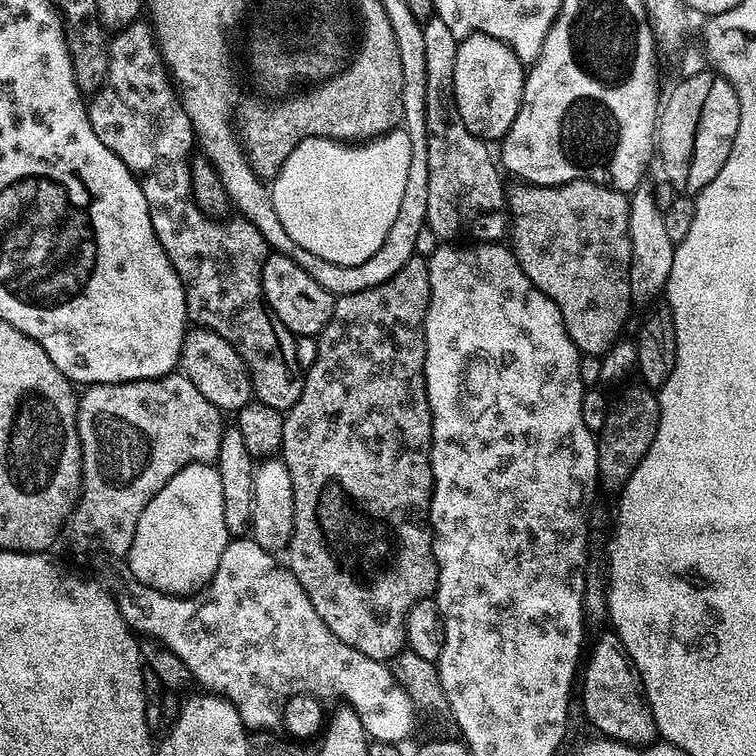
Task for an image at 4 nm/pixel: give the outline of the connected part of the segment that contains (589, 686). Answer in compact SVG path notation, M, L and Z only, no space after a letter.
M607 630L596 641L591 641L586 652L586 659L582 664L582 679L578 684L578 700L584 703L584 716L597 728L601 737L609 740L620 740L624 744L643 746L653 743L657 739L656 723L654 714L648 705L648 699L644 693L644 683L628 659L622 642L616 637L615 631Z

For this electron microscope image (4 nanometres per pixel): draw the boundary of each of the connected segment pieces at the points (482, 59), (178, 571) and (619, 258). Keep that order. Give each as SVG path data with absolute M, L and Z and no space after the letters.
M476 32L473 36L476 37L476 40L473 40L472 37L469 39L472 44L476 44L476 137L485 142L493 142L492 140L500 142L510 130L520 109L526 68L514 52L498 38L490 38L481 32Z
M197 462L188 464L182 470L178 470L178 474L174 474L174 478L170 478L170 482L166 482L166 486L162 486L162 490L158 490L158 494L154 494L154 498L150 498L146 510L142 510L142 518L138 518L138 526L134 530L134 542L130 546L126 557L126 566L132 571L132 576L138 578L138 582L142 582L159 592L168 592L171 596L193 595L199 592L204 585L211 582L212 575L218 570L218 562L222 562L222 554L226 550L230 539L226 528L225 515L223 514L223 500L222 480L216 466L208 462Z
M575 180L569 184L555 184L554 186L521 183L516 187L520 188L514 189L513 192L511 189L506 196L510 216L514 221L514 227L510 234L512 238L515 237L512 244L516 253L516 261L522 266L526 278L530 278L530 282L534 282L534 286L538 286L538 290L542 290L556 303L562 314L562 322L566 322L566 330L570 334L574 346L580 349L583 354L604 356L617 342L621 335L619 332L623 330L624 323L628 320L628 311L634 307L632 291L630 290L630 254L632 253L632 247L630 246L629 197L623 192L615 192L614 189L608 188L605 184L596 184L592 180Z

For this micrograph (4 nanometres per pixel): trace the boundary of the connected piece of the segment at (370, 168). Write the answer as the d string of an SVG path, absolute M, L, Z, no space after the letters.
M397 126L387 132L383 132L378 137L361 141L359 144L353 144L347 141L326 139L322 136L303 139L287 156L286 162L279 169L275 179L271 183L272 201L274 208L281 219L282 226L286 229L286 234L297 242L300 246L305 247L310 253L315 254L318 258L325 258L328 262L334 262L335 265L344 268L359 267L362 262L366 262L371 255L382 246L390 228L394 224L395 218L398 218L399 205L402 203L403 191L406 190L406 181L410 172L410 138L407 129Z

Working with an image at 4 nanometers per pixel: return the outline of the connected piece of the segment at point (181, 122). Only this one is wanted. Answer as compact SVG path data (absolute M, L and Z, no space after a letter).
M143 22L130 23L124 28L119 29L119 31L111 37L108 46L108 76L105 78L104 84L96 89L94 95L87 101L90 126L94 126L94 134L98 134L98 139L100 139L107 148L114 150L114 154L118 154L118 158L122 158L122 162L132 171L132 175L140 181L142 194L146 194L146 206L150 210L150 222L154 226L154 234L158 238L158 242L162 242L162 250L166 250L166 258L170 258L170 262L174 266L174 270L178 274L178 278L184 287L189 321L191 321L193 325L208 328L211 332L218 334L222 338L226 338L226 342L230 342L235 346L240 357L244 359L244 365L248 367L248 373L252 376L254 396L259 403L281 410L290 409L294 406L294 402L298 402L298 394L302 394L304 372L298 366L298 358L296 357L296 337L292 335L291 330L289 330L283 322L276 316L273 316L268 308L268 304L264 301L264 291L262 290L262 266L266 262L266 258L270 255L268 243L266 242L266 238L262 238L258 226L254 226L248 219L245 219L244 216L236 214L233 220L230 220L231 218L213 218L200 210L192 199L191 170L189 168L190 153L188 154L188 151L192 148L192 144L194 146L192 123L186 114L184 104L180 100L180 93L170 75L169 67L165 63L164 53L160 51L157 33L154 31L151 23L148 23L149 25L142 23Z

